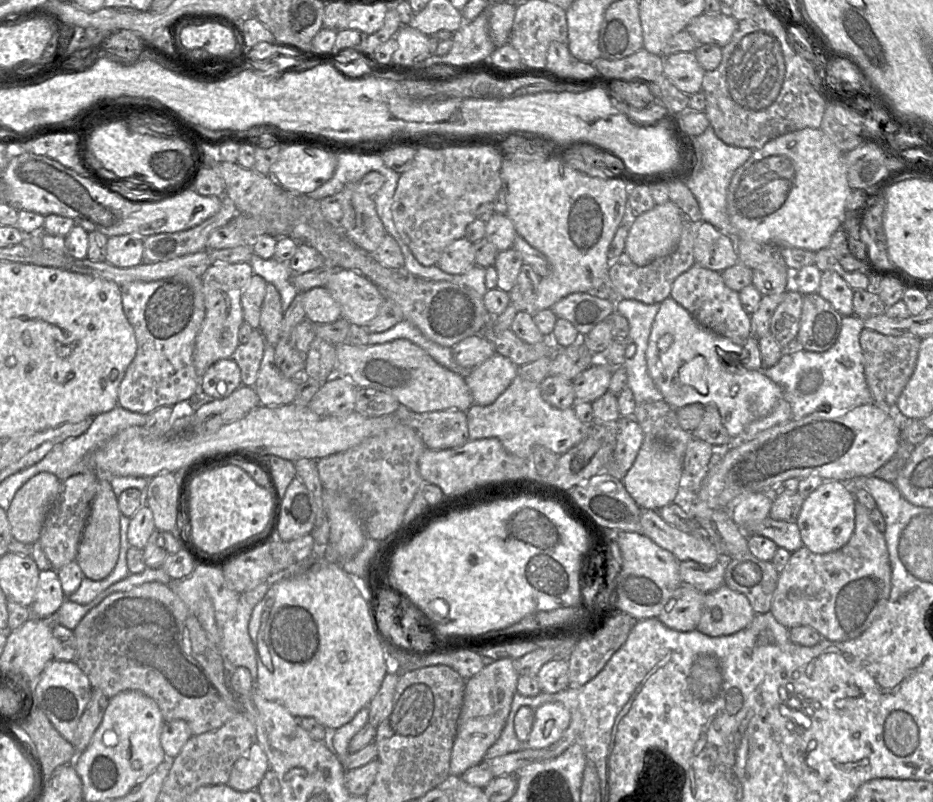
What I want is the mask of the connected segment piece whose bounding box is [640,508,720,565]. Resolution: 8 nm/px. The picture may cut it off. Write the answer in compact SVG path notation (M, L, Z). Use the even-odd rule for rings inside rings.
M641 508L642 535L671 552L679 562L712 565L720 559L716 546L705 535L690 534L667 524L658 511Z

